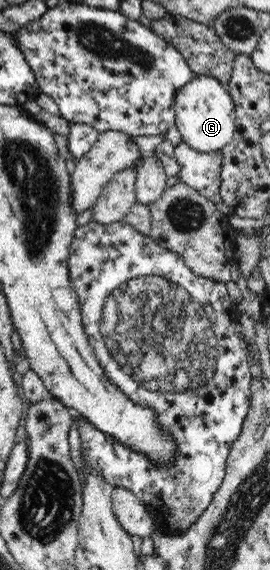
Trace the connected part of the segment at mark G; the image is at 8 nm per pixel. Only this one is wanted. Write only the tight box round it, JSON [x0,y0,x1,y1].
[174,75,236,153]

